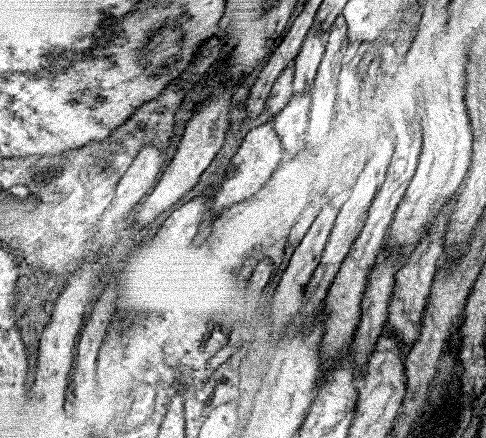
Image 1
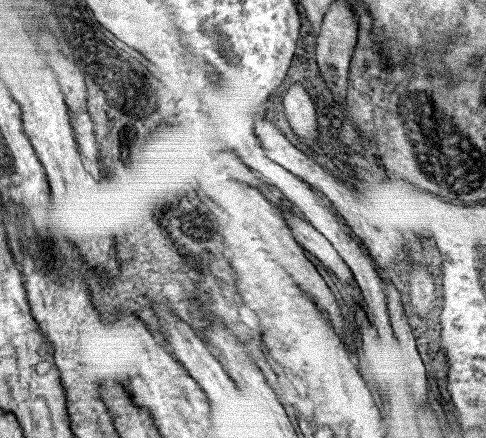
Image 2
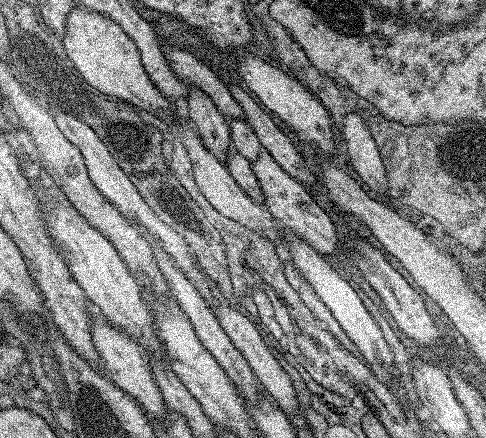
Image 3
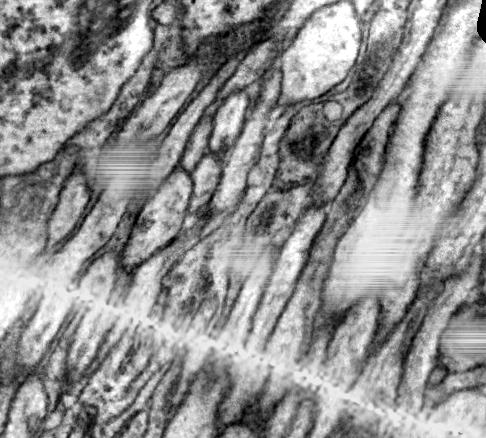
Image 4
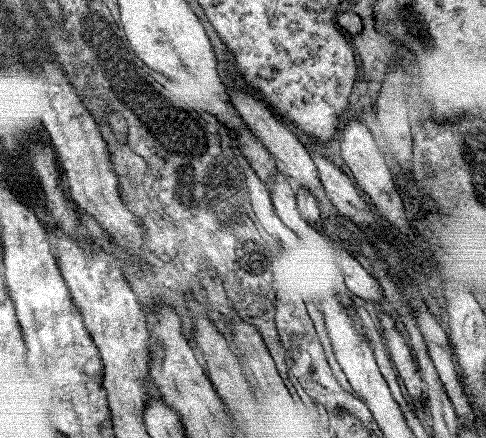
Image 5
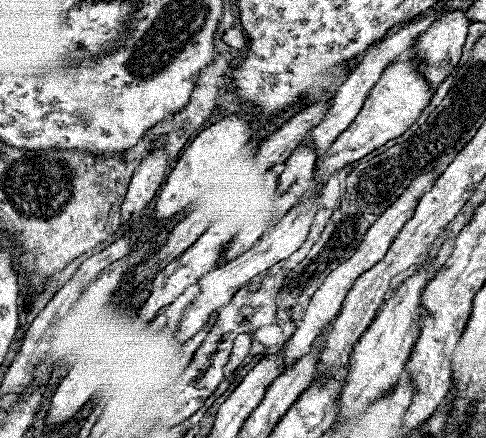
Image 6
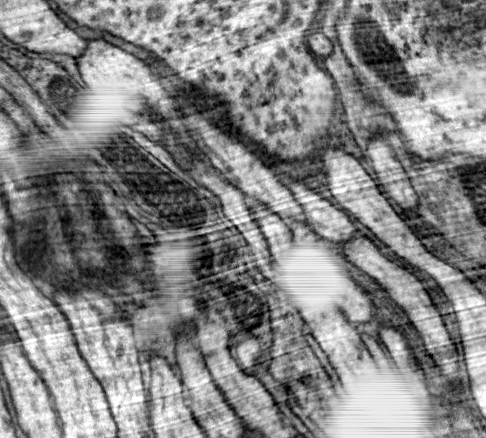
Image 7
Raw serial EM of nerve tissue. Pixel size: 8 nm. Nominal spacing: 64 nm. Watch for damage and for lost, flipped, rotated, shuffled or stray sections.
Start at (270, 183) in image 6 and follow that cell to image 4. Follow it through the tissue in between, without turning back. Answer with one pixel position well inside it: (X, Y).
(197, 145)

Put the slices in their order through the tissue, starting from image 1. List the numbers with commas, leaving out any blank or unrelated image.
1, 4, 3, 6, 7, 5, 2

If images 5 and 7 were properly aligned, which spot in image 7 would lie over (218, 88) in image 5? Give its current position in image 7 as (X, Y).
(202, 152)

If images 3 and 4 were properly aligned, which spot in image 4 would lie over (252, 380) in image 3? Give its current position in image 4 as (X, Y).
(197, 392)

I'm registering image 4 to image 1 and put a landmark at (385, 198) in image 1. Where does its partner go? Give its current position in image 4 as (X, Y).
(327, 235)

